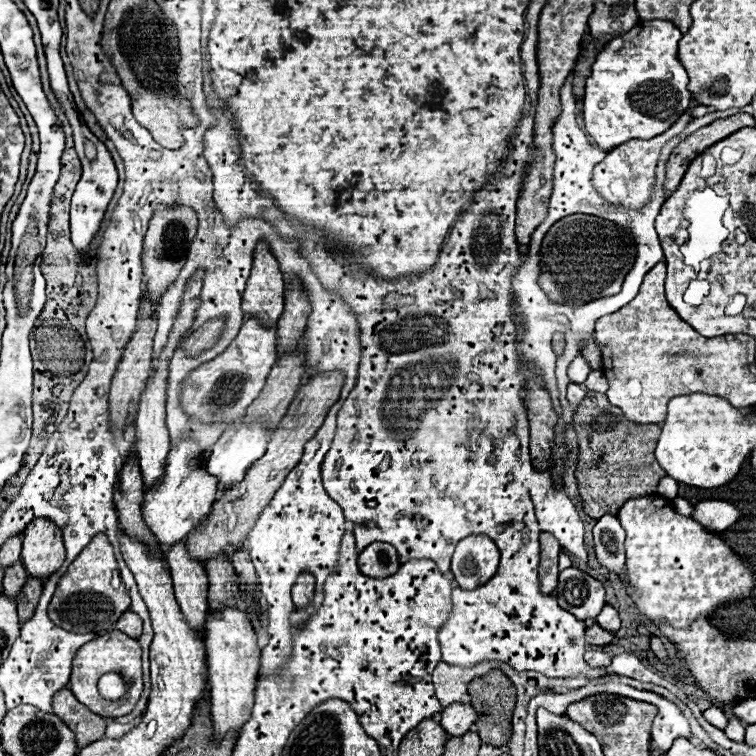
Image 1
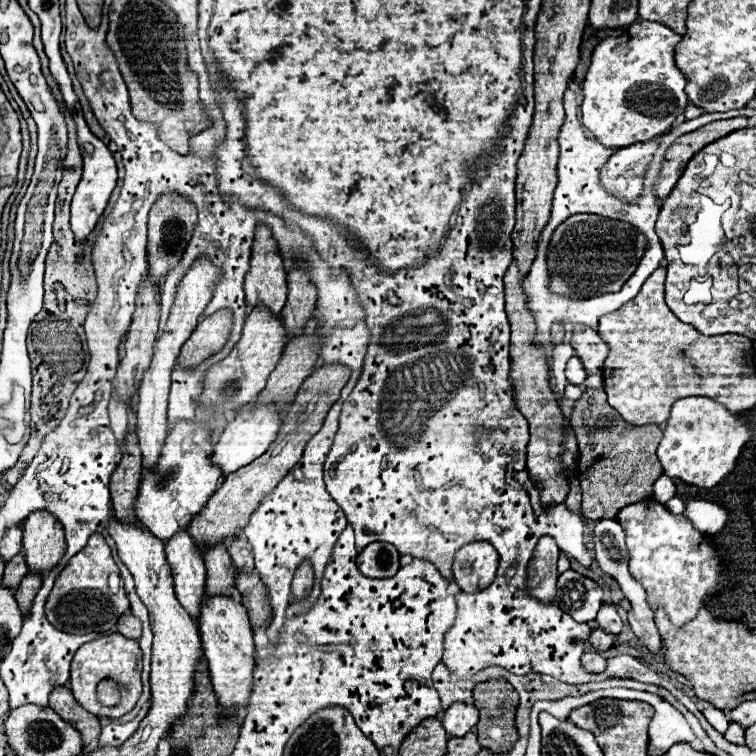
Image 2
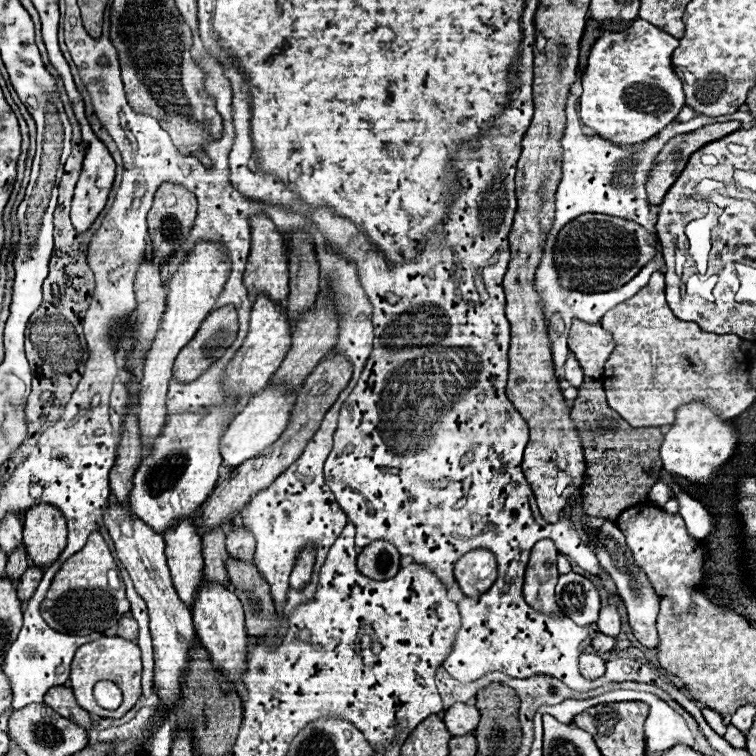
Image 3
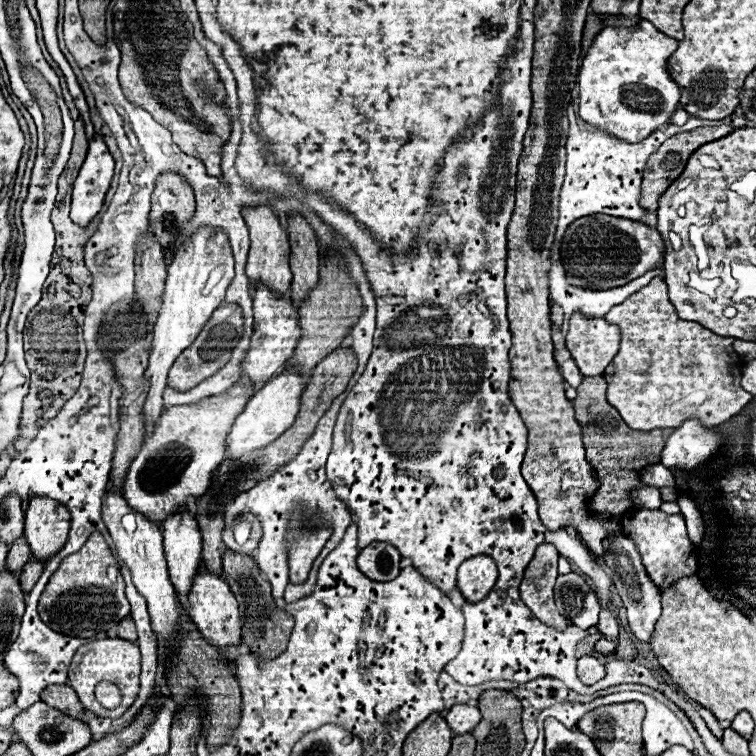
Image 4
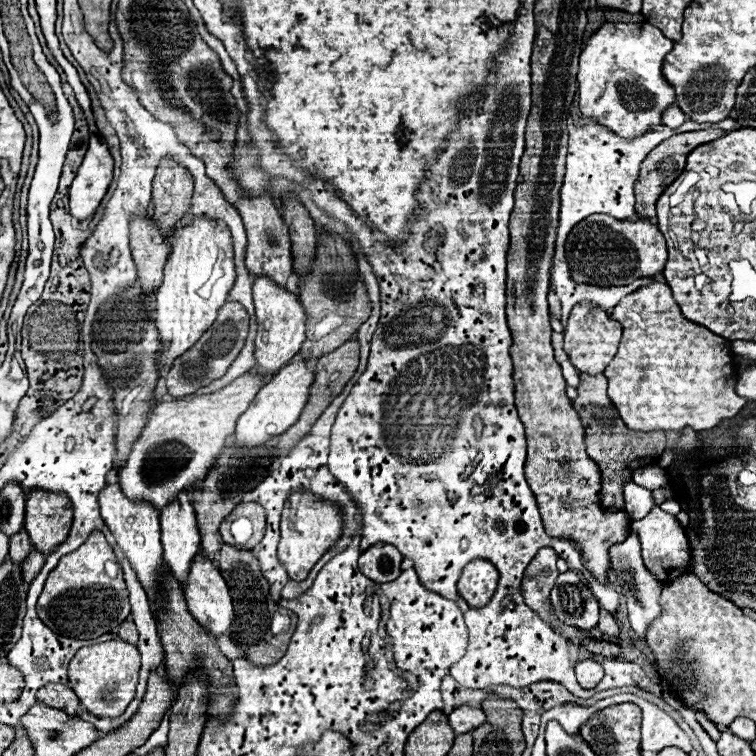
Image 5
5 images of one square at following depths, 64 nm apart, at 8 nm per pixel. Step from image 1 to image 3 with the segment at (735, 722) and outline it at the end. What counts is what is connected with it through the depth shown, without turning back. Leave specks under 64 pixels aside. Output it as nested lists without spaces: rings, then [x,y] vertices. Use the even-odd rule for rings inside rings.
[[[728,726],[728,732],[724,734],[724,738],[728,740],[728,744],[732,746],[746,746],[746,736],[736,728],[736,726]]]

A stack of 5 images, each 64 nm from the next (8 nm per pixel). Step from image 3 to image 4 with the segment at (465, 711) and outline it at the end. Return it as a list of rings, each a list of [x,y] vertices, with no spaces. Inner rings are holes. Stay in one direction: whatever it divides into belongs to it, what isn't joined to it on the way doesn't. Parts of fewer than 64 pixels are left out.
[[[466,704],[452,706],[452,710],[448,710],[448,714],[446,714],[446,722],[448,722],[450,730],[458,736],[472,732],[480,720],[482,720],[480,710],[476,706],[466,706]]]

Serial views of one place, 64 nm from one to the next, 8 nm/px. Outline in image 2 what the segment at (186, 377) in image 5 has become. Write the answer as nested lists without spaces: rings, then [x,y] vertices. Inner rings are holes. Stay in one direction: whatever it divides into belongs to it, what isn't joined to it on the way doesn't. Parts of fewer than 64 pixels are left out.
[[[220,310],[212,314],[212,318],[204,318],[196,326],[192,336],[184,342],[178,362],[182,366],[200,364],[204,358],[208,358],[208,354],[214,354],[214,350],[220,350],[224,346],[230,328],[232,328],[232,314],[228,314],[228,310]]]

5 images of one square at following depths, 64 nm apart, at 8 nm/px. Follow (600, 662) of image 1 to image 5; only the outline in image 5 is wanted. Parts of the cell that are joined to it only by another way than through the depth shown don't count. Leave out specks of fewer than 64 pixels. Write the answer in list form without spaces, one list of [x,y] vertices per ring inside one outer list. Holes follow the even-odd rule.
[[[582,660],[576,662],[576,678],[580,682],[580,686],[584,688],[594,688],[604,676],[604,668],[600,662],[596,660]]]

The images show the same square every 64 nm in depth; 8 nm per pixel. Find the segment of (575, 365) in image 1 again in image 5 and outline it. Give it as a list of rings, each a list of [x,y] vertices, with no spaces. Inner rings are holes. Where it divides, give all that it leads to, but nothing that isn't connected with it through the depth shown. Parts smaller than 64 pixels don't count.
[[[570,360],[562,362],[560,366],[562,366],[562,374],[564,374],[564,380],[566,380],[566,384],[576,388],[576,386],[578,386],[578,382],[580,382],[580,378],[578,378],[578,370],[572,366],[572,362],[570,362]]]

